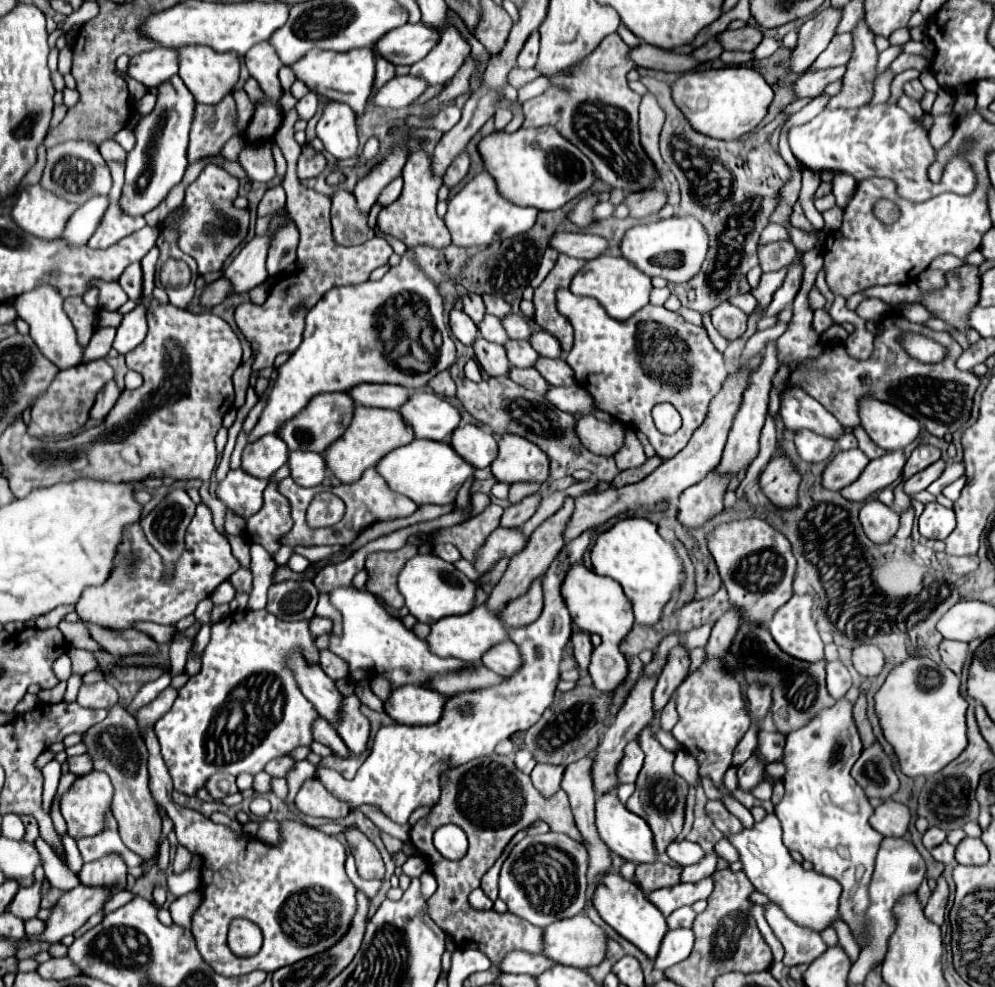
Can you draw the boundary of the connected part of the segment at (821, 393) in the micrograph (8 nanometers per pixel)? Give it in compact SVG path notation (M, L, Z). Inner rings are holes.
M893 311L883 321L883 333L875 339L875 349L871 359L857 361L845 353L843 345L827 345L823 355L819 359L807 361L799 373L791 375L791 381L801 385L811 397L815 397L829 413L841 421L841 425L857 427L859 415L857 415L857 401L871 393L881 401L887 401L907 415L915 417L931 435L945 437L947 433L959 431L971 415L973 395L979 387L979 377L973 371L959 371L955 367L957 357L963 353L959 343L949 335L949 331L931 331L919 323L911 323L905 317L901 317L897 311ZM905 333L921 333L929 335L937 341L941 341L949 349L949 357L939 363L923 363L915 357L909 357L905 349L901 347L901 337Z

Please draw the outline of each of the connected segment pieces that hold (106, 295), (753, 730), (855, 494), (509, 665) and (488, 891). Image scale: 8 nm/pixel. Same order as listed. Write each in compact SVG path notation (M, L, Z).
M97 279L91 281L91 285L99 287L99 305L103 309L115 311L115 309L119 309L119 305L127 303L127 299L129 299L119 283L107 283Z
M751 725L749 731L743 735L743 739L739 741L739 745L735 747L735 753L733 753L733 765L741 765L745 759L751 757L753 749L757 747L757 731L759 731L759 727Z
M903 451L885 453L883 457L869 461L869 465L861 473L861 477L855 483L847 485L841 491L841 495L849 501L861 503L867 497L871 497L873 493L877 493L877 491L885 489L887 485L895 483L903 473L903 465L905 465Z
M501 641L501 645L493 645L493 649L489 649L481 661L487 669L495 671L501 677L509 677L521 667L521 655L513 641Z
M505 855L483 875L481 879L481 889L485 891L485 895L491 899L491 901L497 901L497 877L499 877L499 869L501 869L501 863L505 861Z

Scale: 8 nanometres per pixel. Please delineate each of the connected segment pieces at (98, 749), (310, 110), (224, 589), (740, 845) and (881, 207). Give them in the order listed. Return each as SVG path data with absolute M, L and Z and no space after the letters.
M115 705L109 709L109 715L89 727L83 735L83 743L87 747L87 755L93 759L93 769L103 771L109 775L113 783L113 815L119 823L119 835L121 841L141 855L143 859L153 859L159 853L159 837L161 837L161 817L159 807L151 797L149 791L149 773L147 773L147 747L143 737L139 735L137 721L133 715L129 715L121 705Z
M309 91L309 93L307 93L303 99L299 99L299 101L297 101L297 105L295 105L297 117L299 117L299 119L303 119L303 121L309 121L309 119L315 115L315 111L317 111L317 103L319 103L317 93Z
M225 581L215 589L215 593L211 595L211 601L213 605L225 605L225 603L231 603L233 597L235 597L235 589L229 581Z
M767 815L753 829L743 829L737 835L727 835L733 847L739 851L743 861L743 873L751 879L755 889L775 901L795 923L823 931L839 917L837 905L841 895L841 885L817 871L805 871L797 861L791 861L787 847L781 841L781 825L775 815Z
M877 201L877 205L875 205L873 209L875 209L873 213L877 213L877 219L879 219L879 221L885 221L887 225L889 225L891 221L897 221L897 217L899 217L897 205L893 205L891 201Z

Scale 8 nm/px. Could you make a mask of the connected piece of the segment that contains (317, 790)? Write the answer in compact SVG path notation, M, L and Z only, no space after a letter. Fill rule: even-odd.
M317 777L303 783L295 797L295 805L301 813L313 815L313 817L327 817L327 819L339 819L349 813L349 807L335 799Z

